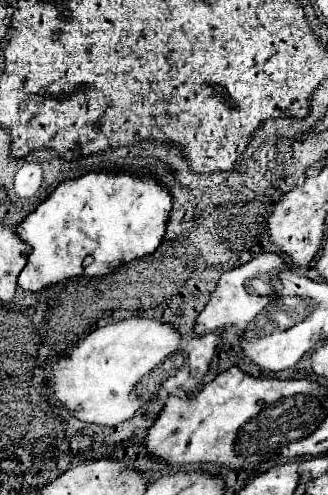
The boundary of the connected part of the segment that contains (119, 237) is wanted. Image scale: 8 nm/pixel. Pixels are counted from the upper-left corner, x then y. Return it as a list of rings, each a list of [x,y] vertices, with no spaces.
[[[90,171],[82,177],[66,179],[16,229],[20,239],[32,245],[28,263],[18,277],[18,287],[34,291],[48,287],[50,283],[64,281],[66,277],[104,275],[122,263],[154,253],[164,237],[170,211],[172,193],[156,179],[154,173],[128,177],[128,171]]]

